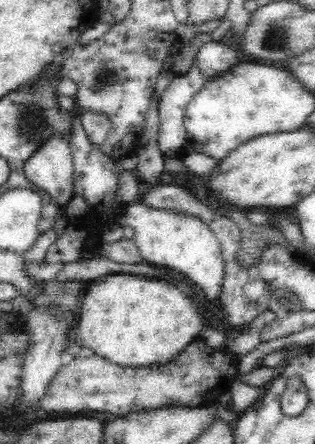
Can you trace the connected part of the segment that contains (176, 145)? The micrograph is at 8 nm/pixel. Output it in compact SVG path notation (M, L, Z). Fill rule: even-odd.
M197 60L192 63L191 69L186 74L177 75L177 77L171 81L168 88L162 93L160 102L158 103L159 114L159 133L158 133L158 148L163 155L175 157L175 154L179 149L187 149L187 132L184 126L185 111L189 100L201 89L205 84L205 76L197 64Z

